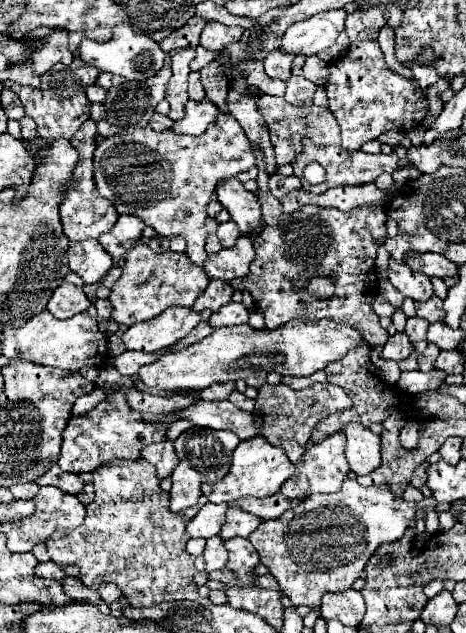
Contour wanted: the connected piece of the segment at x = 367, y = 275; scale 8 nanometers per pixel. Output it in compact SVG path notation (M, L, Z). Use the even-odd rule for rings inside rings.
M366 204L350 212L322 206L302 206L292 214L282 214L276 226L266 224L264 230L252 240L256 258L250 274L234 278L232 286L240 292L248 290L252 294L268 330L274 330L294 318L326 318L356 328L370 346L384 344L388 340L388 332L380 326L372 302L378 294L374 260L378 240L386 236L386 220L388 216L382 204ZM310 276L334 276L334 294L330 298L316 298L308 292L293 291L294 287L303 286L304 280Z

